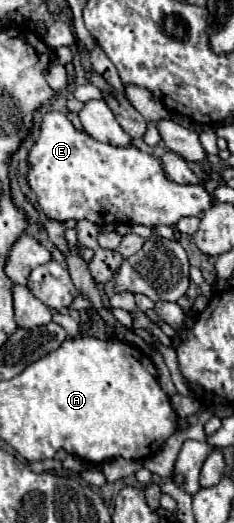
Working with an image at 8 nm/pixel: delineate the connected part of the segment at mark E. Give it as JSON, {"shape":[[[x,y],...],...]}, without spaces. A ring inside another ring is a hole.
{"shape":[[[48,112],[42,120],[40,138],[28,154],[32,166],[28,184],[38,196],[38,204],[52,220],[68,222],[88,218],[94,224],[132,222],[154,226],[174,226],[184,216],[200,216],[212,206],[212,196],[202,184],[180,186],[164,176],[156,158],[136,146],[116,148],[78,132],[64,112]]]}

